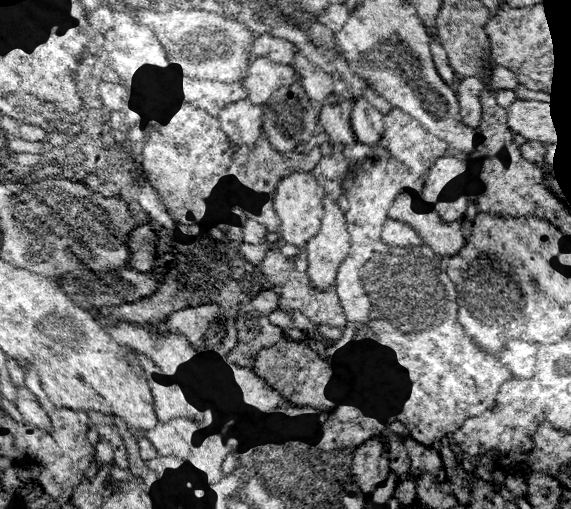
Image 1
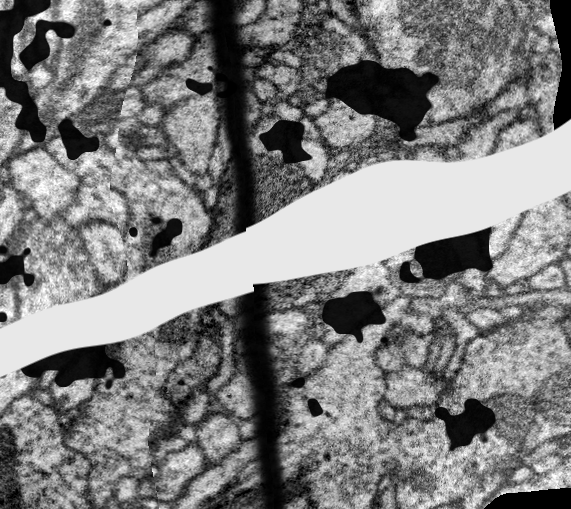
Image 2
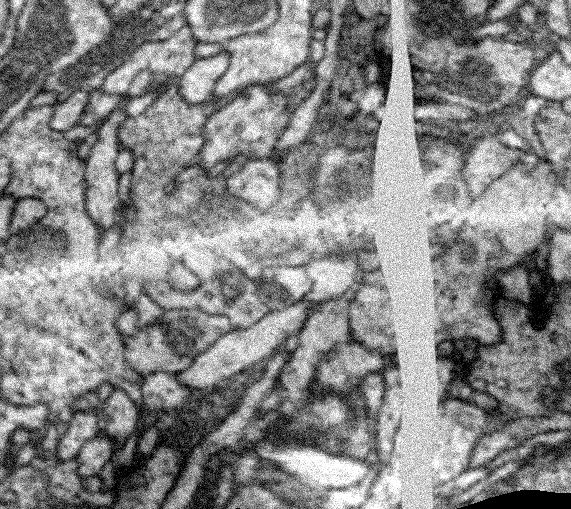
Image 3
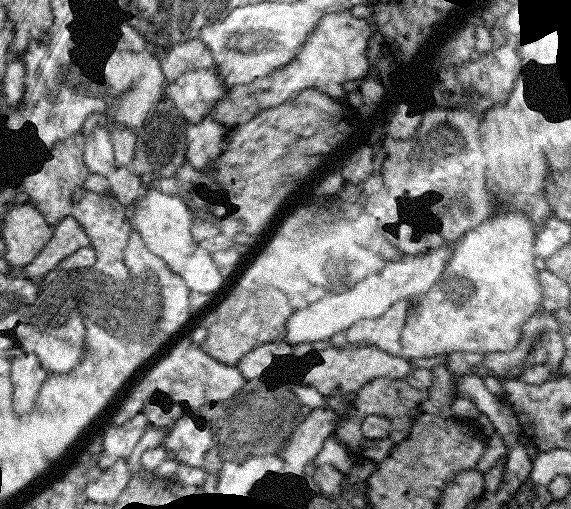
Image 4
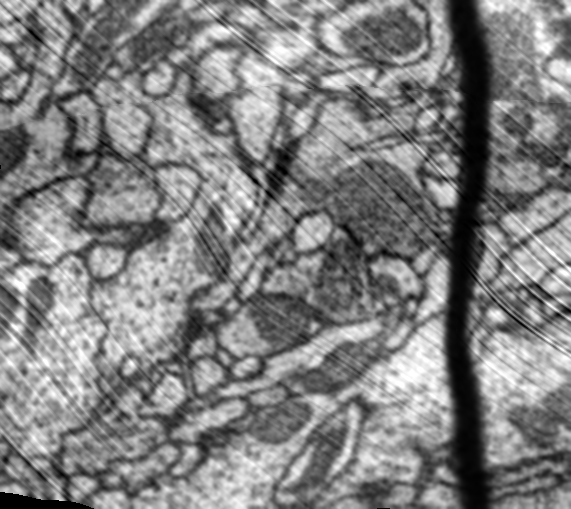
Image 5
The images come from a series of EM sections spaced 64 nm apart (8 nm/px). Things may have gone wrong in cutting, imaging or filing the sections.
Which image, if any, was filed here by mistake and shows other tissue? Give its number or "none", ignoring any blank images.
none

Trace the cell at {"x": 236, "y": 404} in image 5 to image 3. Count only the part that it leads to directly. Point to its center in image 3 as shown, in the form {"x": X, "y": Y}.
{"x": 92, "y": 459}

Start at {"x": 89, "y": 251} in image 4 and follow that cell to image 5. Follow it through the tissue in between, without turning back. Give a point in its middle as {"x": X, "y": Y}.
{"x": 178, "y": 186}

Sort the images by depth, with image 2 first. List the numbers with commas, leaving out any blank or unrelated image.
2, 5, 3, 1, 4

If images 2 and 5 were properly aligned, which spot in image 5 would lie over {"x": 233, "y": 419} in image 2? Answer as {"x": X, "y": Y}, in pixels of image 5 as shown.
{"x": 224, "y": 355}

